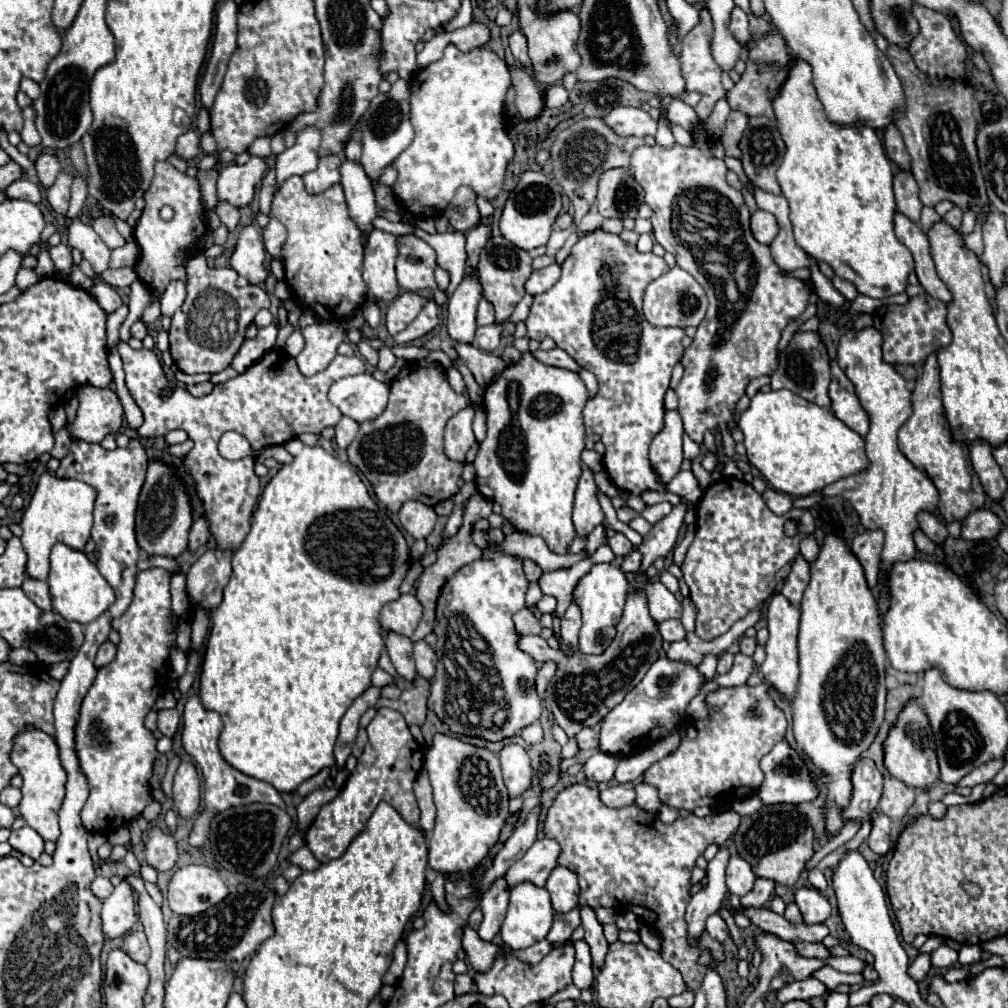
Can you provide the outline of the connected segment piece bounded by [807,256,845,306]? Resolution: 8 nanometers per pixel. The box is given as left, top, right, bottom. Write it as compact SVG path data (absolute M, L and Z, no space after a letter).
M807 256L807 258L811 260L811 266L809 266L809 270L811 270L811 282L815 284L819 298L821 298L823 302L827 302L829 306L841 306L841 304L845 302L845 298L833 288L831 280L827 280L827 278L821 274L817 262L815 262L811 256Z

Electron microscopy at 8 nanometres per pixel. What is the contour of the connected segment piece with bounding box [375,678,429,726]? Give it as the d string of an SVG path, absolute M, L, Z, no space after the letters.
M415 678L413 688L405 690L401 694L401 698L397 700L387 700L387 698L379 698L379 702L375 704L377 708L387 706L393 708L397 712L403 714L403 718L407 720L407 724L417 724L421 726L425 720L425 712L427 712L427 696L429 696L429 682Z

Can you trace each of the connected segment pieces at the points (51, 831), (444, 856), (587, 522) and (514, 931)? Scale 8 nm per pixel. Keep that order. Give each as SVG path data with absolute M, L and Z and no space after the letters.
M35 726L25 728L13 738L13 748L9 758L23 776L23 786L21 786L23 798L19 804L21 816L44 841L57 842L60 836L57 810L65 798L65 784L67 784L67 772L61 766L57 740Z
M441 732L435 734L433 746L425 750L425 770L429 772L429 780L433 786L433 800L437 806L437 818L435 818L435 828L427 836L427 848L429 848L429 866L437 872L449 874L449 872L467 872L475 868L489 848L497 842L497 836L505 824L505 818L509 816L509 794L501 778L501 764L499 758L483 748L483 746L473 746L465 742L459 736L445 736Z
M583 466L583 474L579 478L579 486L575 492L575 508L573 508L573 524L579 538L587 538L589 532L605 520L595 492L597 492L597 484L593 480L593 472L587 466Z
M521 882L511 890L507 916L501 926L501 940L505 946L509 946L513 950L527 948L547 936L551 922L553 922L553 906L549 904L549 892L531 882Z

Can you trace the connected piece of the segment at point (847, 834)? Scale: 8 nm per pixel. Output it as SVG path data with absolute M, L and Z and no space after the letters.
M848 821L837 836L830 838L824 846L817 849L815 856L813 856L813 860L807 864L807 870L813 870L813 868L815 868L815 866L817 866L817 864L827 856L827 854L830 854L835 849L851 840L856 835L860 827L860 823Z

